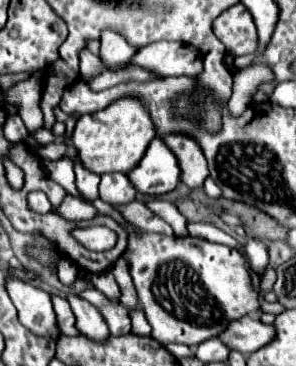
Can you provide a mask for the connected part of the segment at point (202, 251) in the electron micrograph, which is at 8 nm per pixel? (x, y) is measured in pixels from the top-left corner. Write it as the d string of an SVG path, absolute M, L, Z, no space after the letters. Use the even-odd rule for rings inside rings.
M123 222L129 234L127 248L121 254L129 264L137 300L151 324L151 336L163 346L177 342L191 348L225 330L227 322L259 308L257 292L251 284L249 260L237 250L203 238L177 238L149 234Z

